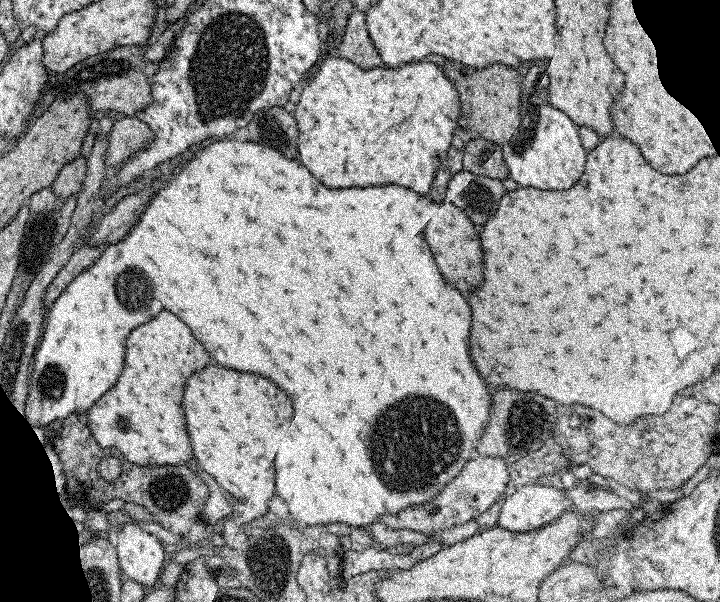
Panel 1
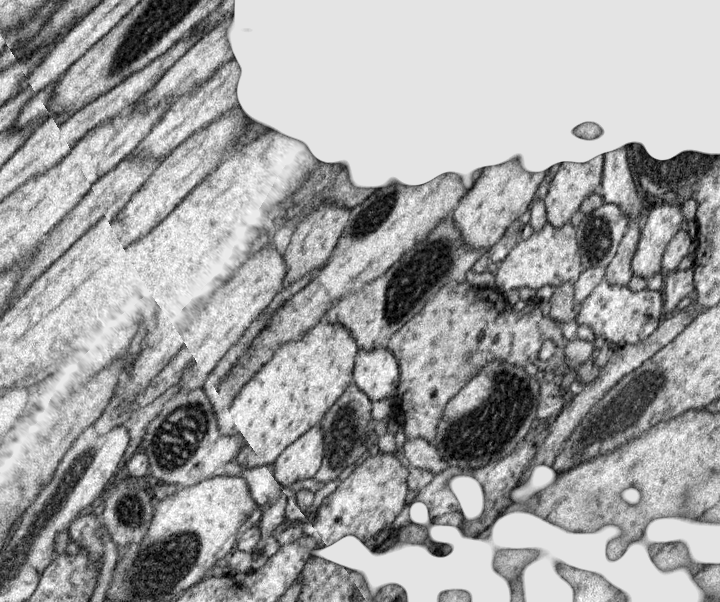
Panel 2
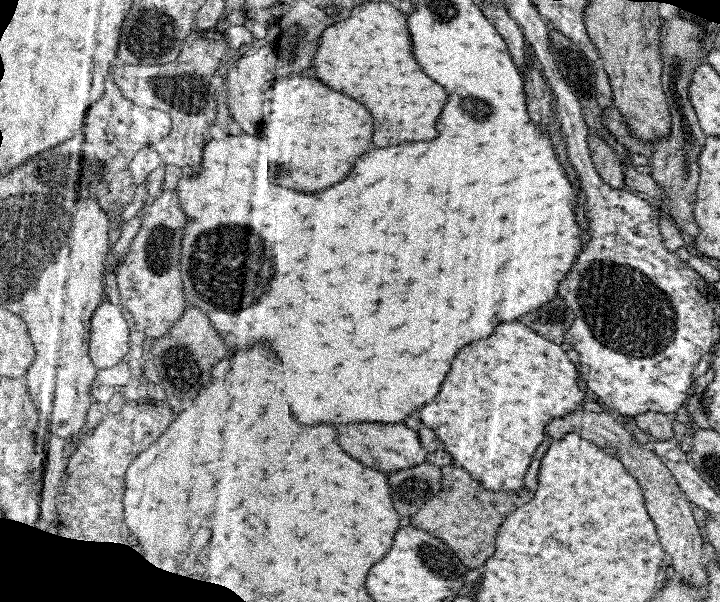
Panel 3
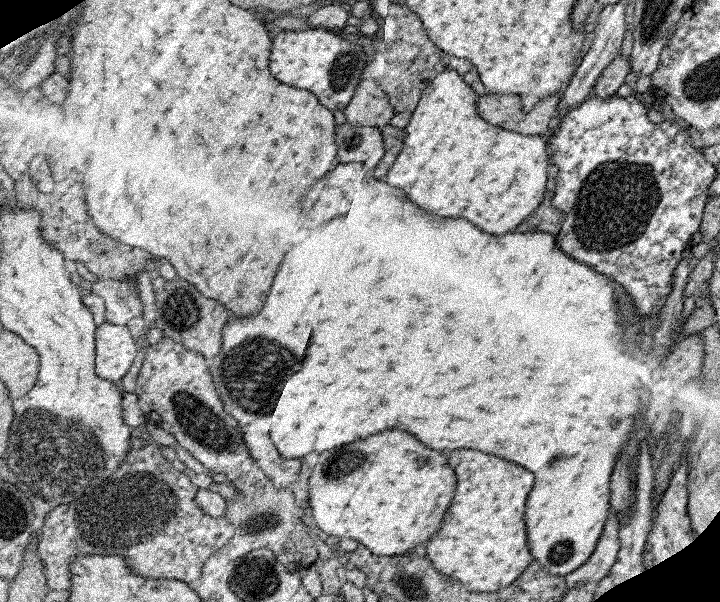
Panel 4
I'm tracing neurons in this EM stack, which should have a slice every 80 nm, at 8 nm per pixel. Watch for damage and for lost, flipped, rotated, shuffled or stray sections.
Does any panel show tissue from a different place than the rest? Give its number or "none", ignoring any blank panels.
2

